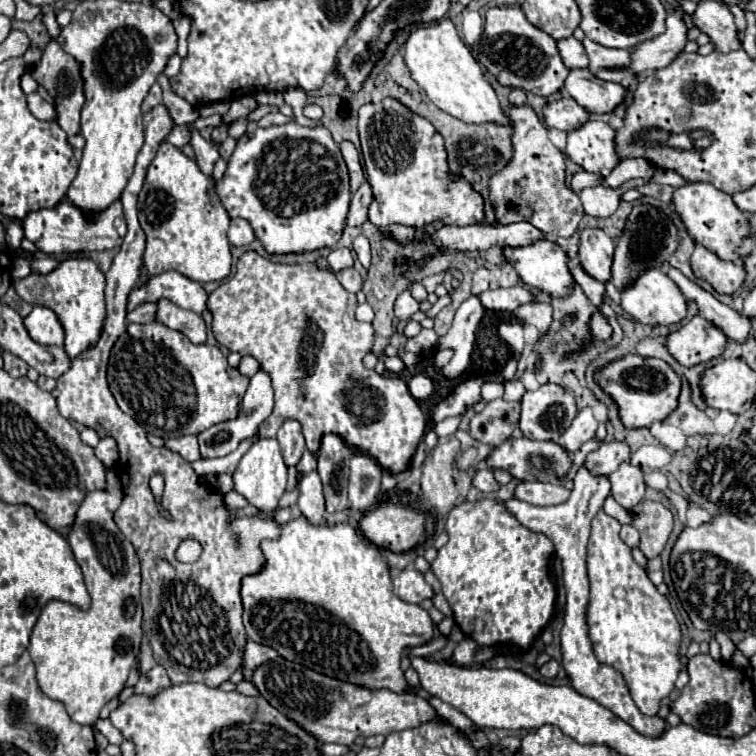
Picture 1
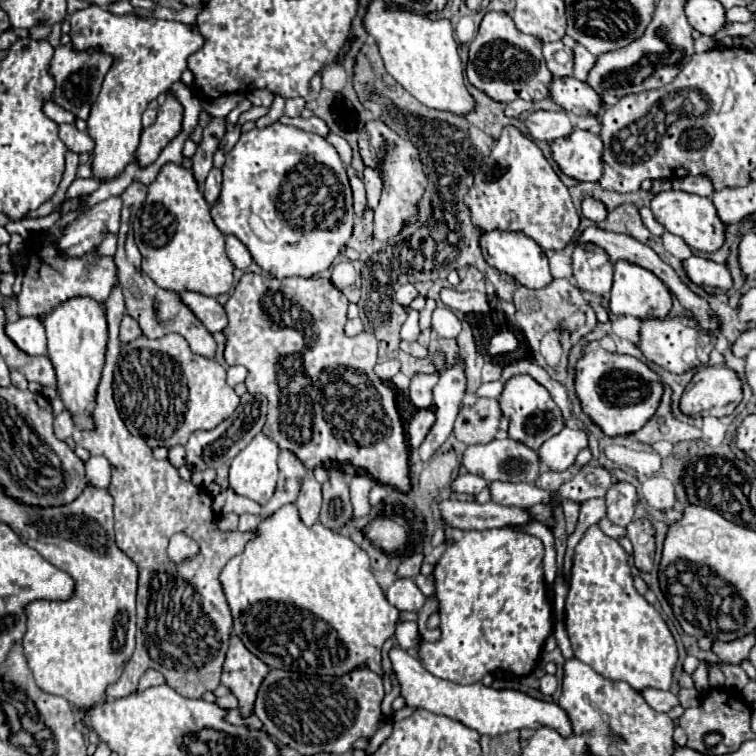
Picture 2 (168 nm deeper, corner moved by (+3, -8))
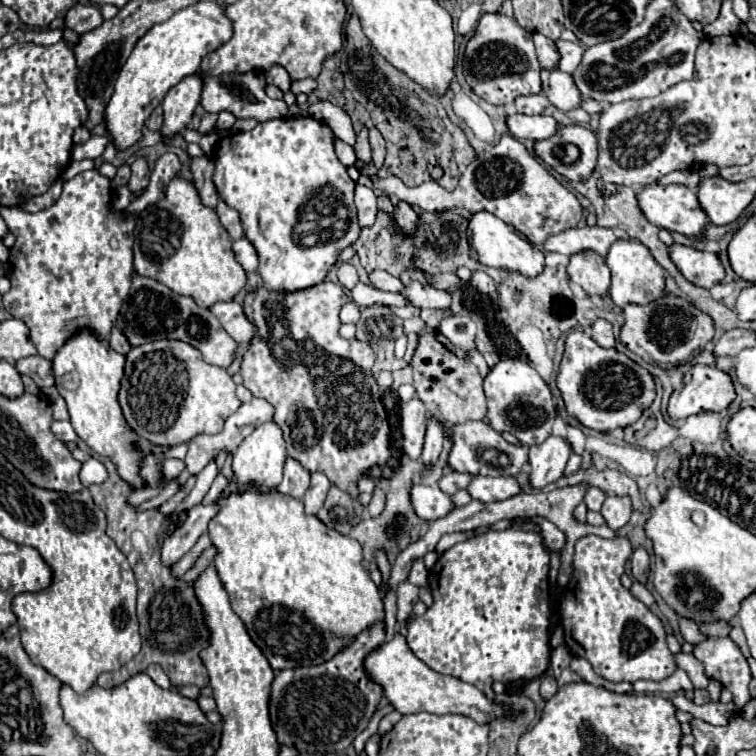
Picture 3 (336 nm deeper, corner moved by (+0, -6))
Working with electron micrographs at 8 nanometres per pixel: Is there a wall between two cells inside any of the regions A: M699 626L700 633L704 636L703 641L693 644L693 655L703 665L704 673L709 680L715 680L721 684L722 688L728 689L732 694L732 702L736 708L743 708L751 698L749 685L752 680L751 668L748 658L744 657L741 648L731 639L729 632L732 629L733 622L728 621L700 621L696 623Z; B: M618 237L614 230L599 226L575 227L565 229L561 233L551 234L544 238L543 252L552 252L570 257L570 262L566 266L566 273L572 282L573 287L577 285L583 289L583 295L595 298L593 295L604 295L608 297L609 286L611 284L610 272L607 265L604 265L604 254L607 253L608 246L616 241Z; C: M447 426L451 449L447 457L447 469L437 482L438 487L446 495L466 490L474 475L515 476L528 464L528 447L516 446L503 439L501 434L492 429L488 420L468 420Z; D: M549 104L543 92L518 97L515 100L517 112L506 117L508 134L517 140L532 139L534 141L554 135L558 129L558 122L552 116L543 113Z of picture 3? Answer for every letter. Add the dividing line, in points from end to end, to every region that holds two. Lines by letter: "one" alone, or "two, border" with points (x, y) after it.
A: one
B: two, border (602, 255), (591, 251), (580, 251), (569, 256)
C: two, border (447, 469), (468, 472), (472, 475)
D: two, border (517, 112), (532, 115), (543, 114)

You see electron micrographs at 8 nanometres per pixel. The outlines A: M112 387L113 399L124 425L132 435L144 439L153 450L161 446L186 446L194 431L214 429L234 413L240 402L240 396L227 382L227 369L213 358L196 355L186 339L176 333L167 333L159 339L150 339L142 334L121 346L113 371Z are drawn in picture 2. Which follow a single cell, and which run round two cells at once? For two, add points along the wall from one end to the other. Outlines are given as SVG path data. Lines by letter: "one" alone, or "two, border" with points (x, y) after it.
A: one

